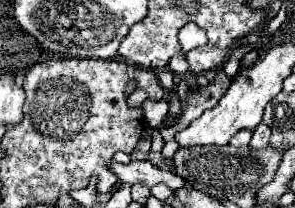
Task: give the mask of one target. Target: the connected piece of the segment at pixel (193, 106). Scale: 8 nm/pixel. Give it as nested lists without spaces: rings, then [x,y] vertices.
[[[218,69],[214,81],[210,81],[206,87],[198,87],[196,91],[190,93],[190,97],[188,97],[188,101],[186,101],[186,107],[182,109],[182,113],[178,115],[178,119],[172,121],[170,125],[168,125],[168,123],[162,125],[160,133],[162,133],[164,141],[166,141],[162,153],[164,153],[168,159],[172,159],[172,155],[174,155],[176,149],[178,149],[178,143],[176,143],[174,135],[176,135],[178,131],[186,129],[186,127],[190,125],[190,121],[198,119],[206,109],[216,107],[218,99],[228,91],[228,85],[230,85],[230,77],[224,73],[224,69]]]

